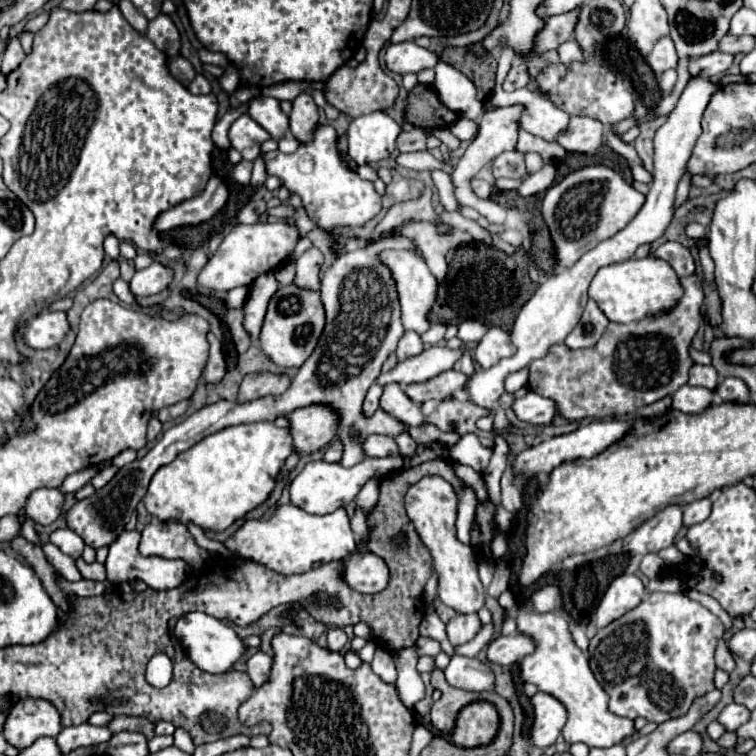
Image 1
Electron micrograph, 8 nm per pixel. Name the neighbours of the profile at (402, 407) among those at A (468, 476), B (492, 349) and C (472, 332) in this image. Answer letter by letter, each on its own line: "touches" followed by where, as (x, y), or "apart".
A: apart
B: apart
C: apart

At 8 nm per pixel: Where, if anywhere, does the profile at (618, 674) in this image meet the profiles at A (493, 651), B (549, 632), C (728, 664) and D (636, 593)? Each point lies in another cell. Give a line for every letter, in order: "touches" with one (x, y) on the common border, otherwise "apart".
A: apart
B: touches (605, 691)
C: touches (714, 653)
D: touches (622, 615)

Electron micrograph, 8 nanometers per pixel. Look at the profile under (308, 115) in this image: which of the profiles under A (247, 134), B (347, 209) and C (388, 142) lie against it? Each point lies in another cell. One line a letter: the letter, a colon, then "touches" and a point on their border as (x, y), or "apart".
A: apart
B: touches (310, 137)
C: apart

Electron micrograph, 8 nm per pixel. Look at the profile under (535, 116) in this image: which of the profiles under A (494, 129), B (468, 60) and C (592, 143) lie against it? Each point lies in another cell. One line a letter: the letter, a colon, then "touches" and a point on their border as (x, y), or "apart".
A: touches (509, 106)
B: touches (490, 93)
C: touches (563, 130)

